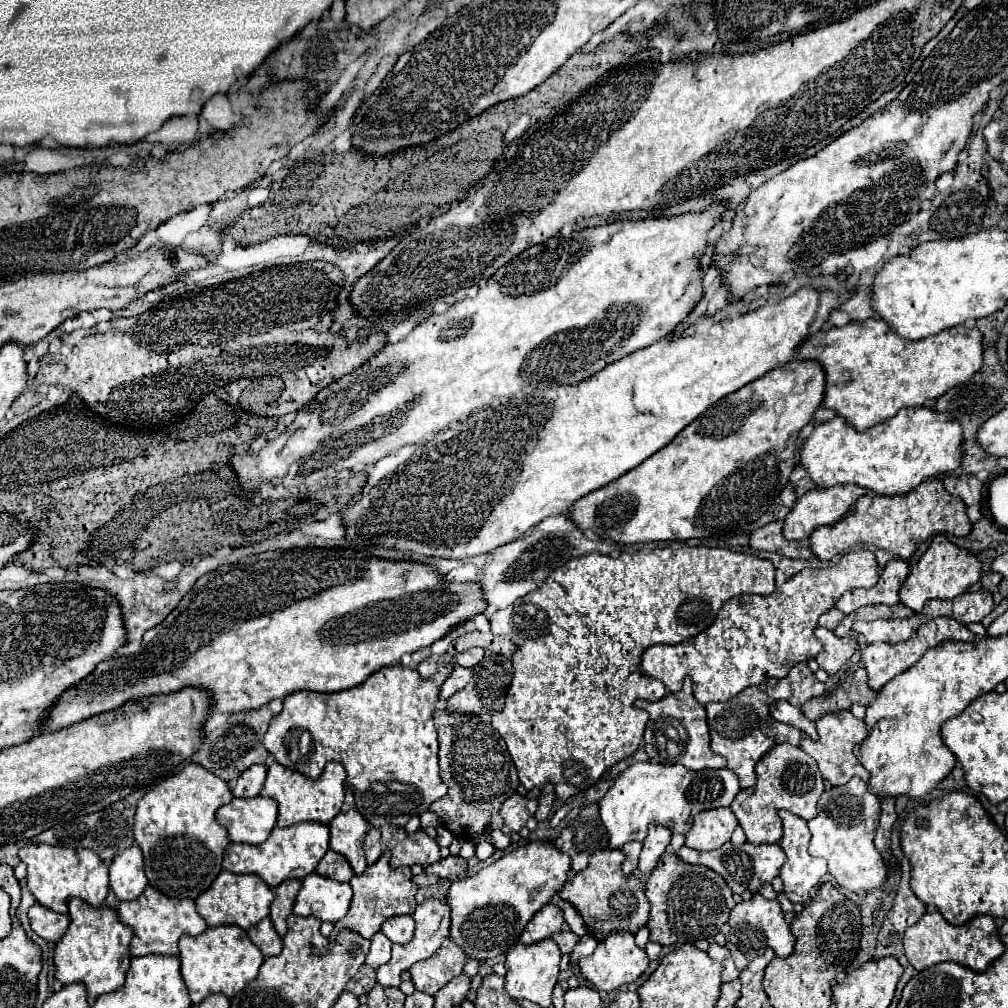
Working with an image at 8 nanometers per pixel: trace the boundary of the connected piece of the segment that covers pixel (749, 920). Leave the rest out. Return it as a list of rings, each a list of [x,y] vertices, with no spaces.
[[[753,895],[751,901],[741,901],[731,909],[731,917],[729,917],[729,941],[743,951],[743,955],[753,961],[755,957],[763,955],[765,949],[775,949],[777,957],[789,957],[793,953],[793,943],[795,937],[787,925],[787,921],[783,919],[783,911],[777,899],[769,901],[763,895]]]

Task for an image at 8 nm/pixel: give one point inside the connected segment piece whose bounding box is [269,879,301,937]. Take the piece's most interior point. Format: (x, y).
(285, 894)

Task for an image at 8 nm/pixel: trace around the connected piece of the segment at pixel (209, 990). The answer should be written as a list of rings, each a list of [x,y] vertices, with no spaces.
[[[219,925],[207,927],[201,935],[191,937],[183,935],[179,939],[179,961],[181,975],[189,989],[189,997],[193,1003],[203,1001],[207,995],[223,993],[229,999],[237,995],[249,981],[253,981],[263,963],[263,953],[257,945],[251,943],[247,933],[235,925]]]

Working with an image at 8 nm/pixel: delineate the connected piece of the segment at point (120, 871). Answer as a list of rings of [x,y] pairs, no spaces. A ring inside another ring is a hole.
[[[137,845],[117,853],[109,867],[111,873],[111,889],[119,901],[137,899],[147,885],[145,869],[143,869],[143,853]]]

